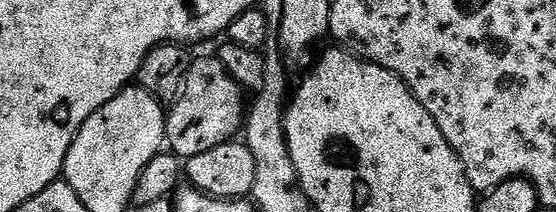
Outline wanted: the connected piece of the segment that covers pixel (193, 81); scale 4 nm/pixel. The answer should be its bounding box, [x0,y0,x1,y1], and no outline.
[165,55,247,158]

